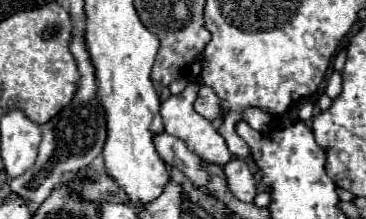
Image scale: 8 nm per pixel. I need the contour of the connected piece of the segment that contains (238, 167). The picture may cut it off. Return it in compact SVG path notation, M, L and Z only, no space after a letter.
M233 158L229 164L225 164L223 170L227 176L227 184L231 184L231 192L235 192L235 196L243 202L253 202L257 196L257 180L247 162Z

